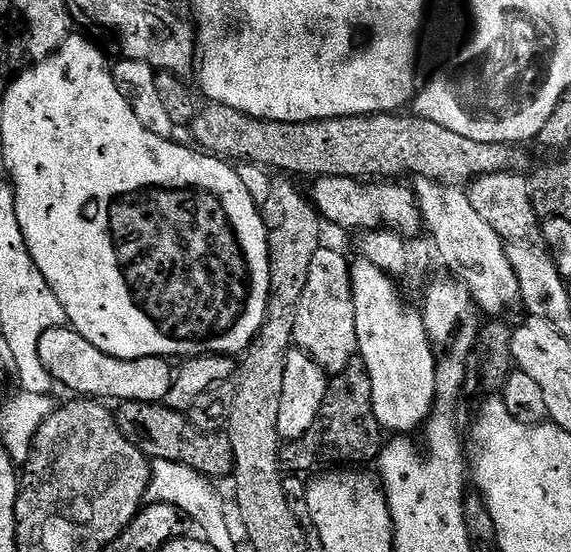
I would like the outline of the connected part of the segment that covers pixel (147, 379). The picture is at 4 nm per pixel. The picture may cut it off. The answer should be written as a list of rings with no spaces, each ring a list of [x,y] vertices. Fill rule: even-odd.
[[[62,327],[60,329],[52,329],[43,335],[41,340],[41,358],[43,365],[53,377],[54,382],[58,386],[70,389],[70,394],[80,395],[85,399],[109,399],[105,397],[114,397],[114,402],[123,401],[151,401],[161,403],[166,400],[168,392],[171,391],[174,381],[175,369],[164,357],[144,357],[143,359],[119,359],[107,355],[103,351],[99,351],[99,347],[95,347],[91,343],[87,343],[87,339],[83,339],[83,335],[76,333],[71,327]]]

